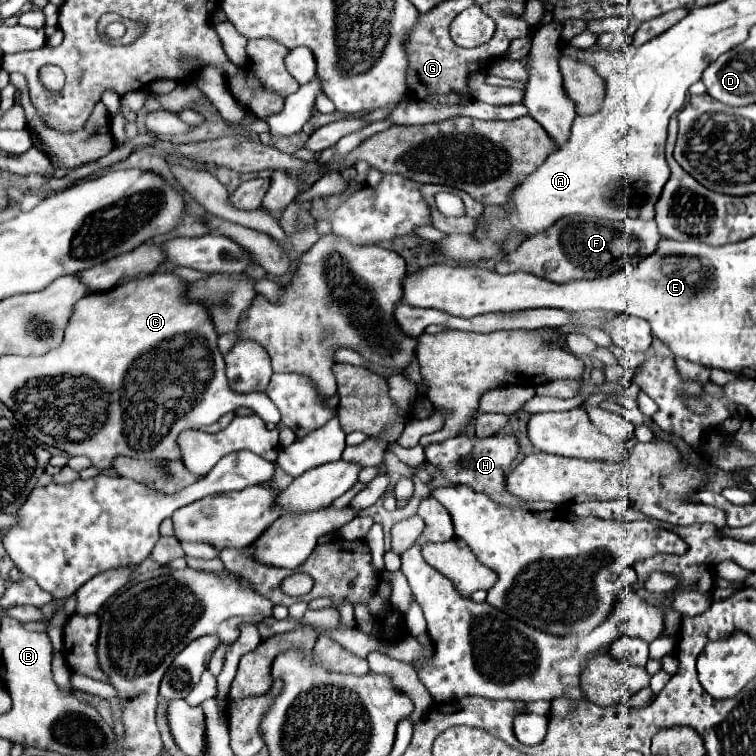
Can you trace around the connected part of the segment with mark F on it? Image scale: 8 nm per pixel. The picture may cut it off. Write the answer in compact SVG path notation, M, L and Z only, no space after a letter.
M572 214L556 220L550 228L526 238L520 248L508 254L504 260L496 264L496 272L510 274L510 272L532 272L536 276L544 276L552 282L568 282L580 278L596 278L608 276L622 268L622 248L624 248L624 268L636 266L638 260L652 254L660 234L654 222L644 220L600 220L582 214Z

